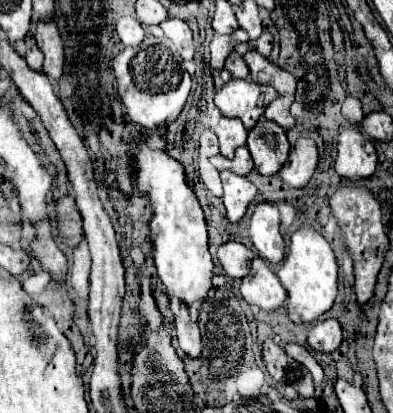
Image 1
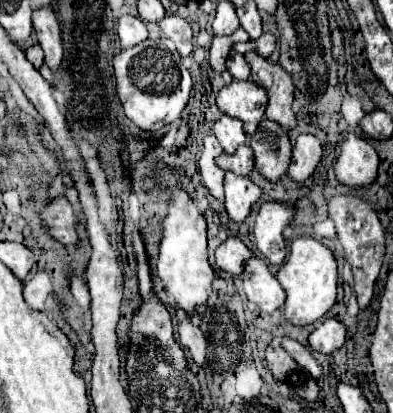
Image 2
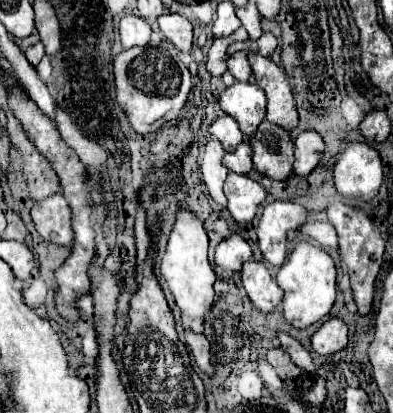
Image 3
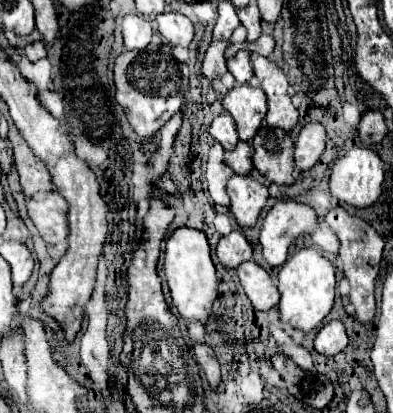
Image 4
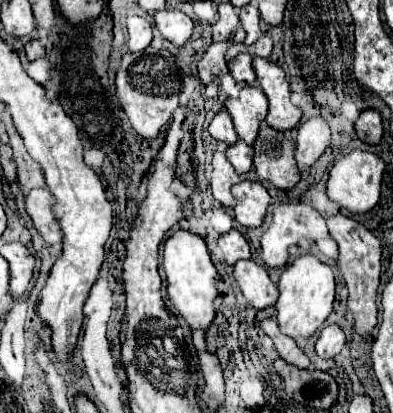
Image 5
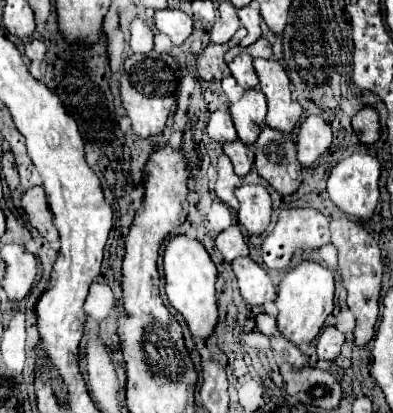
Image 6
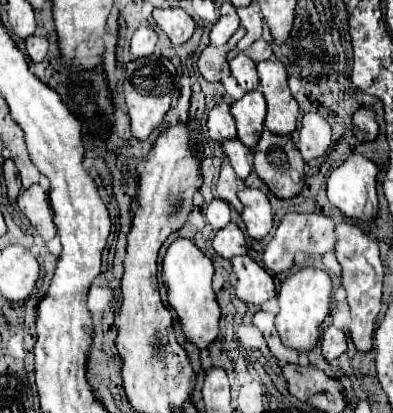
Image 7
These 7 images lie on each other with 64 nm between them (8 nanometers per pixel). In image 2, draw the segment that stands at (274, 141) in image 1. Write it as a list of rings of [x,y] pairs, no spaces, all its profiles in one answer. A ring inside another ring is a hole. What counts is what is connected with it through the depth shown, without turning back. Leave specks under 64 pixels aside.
[[[264,118],[258,130],[250,136],[250,146],[254,150],[256,170],[262,176],[274,182],[286,174],[292,158],[292,144],[282,126]]]

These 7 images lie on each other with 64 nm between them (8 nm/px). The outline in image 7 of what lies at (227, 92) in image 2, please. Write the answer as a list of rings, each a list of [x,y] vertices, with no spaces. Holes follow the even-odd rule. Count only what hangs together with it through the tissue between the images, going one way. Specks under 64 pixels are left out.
[[[258,90],[248,92],[244,98],[232,104],[232,116],[236,120],[238,138],[246,146],[254,148],[264,130],[264,116],[266,116],[264,94],[260,94]]]

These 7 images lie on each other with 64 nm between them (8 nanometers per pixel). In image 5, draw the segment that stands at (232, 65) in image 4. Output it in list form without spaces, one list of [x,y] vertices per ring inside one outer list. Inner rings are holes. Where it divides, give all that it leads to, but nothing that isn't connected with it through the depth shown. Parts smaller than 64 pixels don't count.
[[[242,52],[234,60],[230,60],[228,68],[240,86],[252,86],[256,82],[256,74],[252,68],[252,56],[248,52]]]

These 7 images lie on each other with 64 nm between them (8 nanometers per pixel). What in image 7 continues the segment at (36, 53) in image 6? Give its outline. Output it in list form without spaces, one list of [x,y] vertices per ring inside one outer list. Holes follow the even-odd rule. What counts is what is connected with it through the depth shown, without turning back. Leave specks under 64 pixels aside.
[[[30,36],[26,38],[26,52],[32,58],[32,62],[42,62],[46,58],[48,40],[44,36]]]

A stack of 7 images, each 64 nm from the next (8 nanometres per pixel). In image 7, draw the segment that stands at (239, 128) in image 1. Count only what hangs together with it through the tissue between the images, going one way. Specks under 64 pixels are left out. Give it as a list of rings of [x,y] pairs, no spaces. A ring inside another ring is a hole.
[[[216,106],[210,114],[208,114],[208,132],[214,140],[224,142],[230,138],[236,138],[236,124],[234,118],[228,110],[222,110],[220,106]]]

